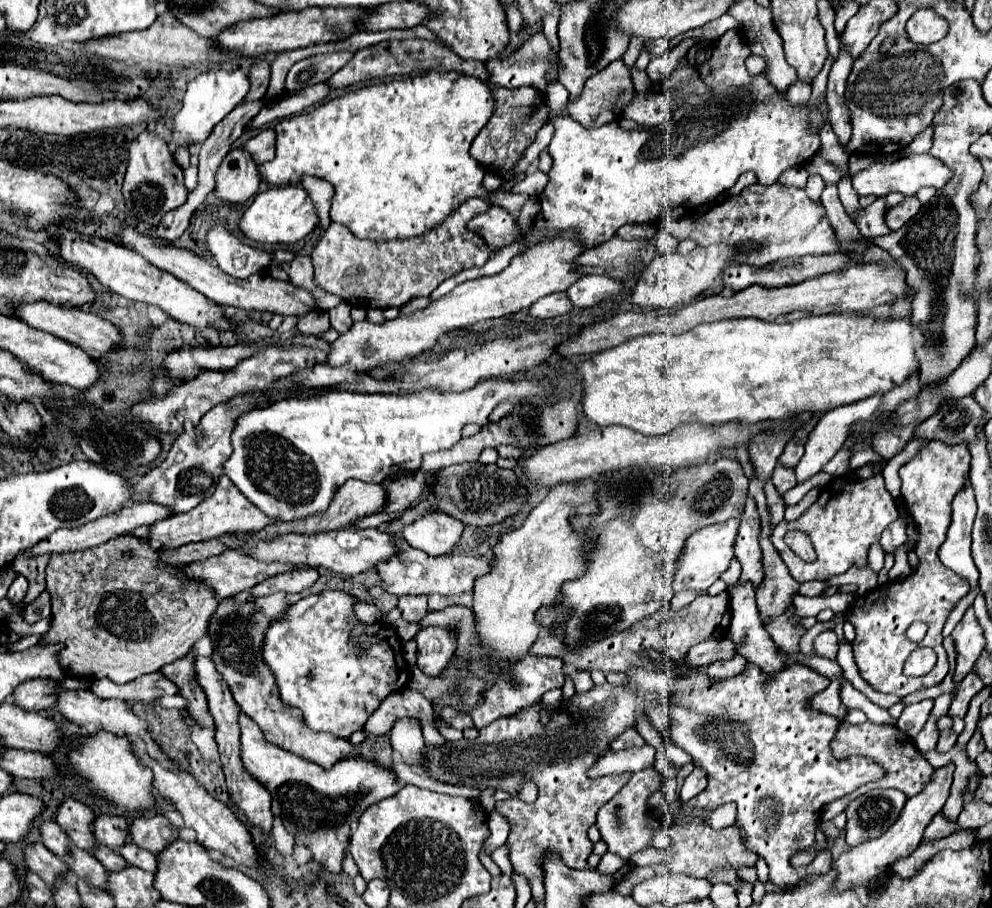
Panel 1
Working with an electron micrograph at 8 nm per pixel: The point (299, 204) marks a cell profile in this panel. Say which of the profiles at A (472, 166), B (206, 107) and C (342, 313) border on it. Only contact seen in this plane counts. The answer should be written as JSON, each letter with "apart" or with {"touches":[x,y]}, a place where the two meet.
{"A":{"touches":[285,184]},"B":"apart","C":"apart"}

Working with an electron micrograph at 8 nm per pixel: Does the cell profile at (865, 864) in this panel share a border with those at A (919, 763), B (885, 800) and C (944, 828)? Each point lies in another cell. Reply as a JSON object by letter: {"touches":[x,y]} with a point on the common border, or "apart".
{"A":{"touches":[924,785]},"B":{"touches":[888,827]},"C":{"touches":[929,822]}}

